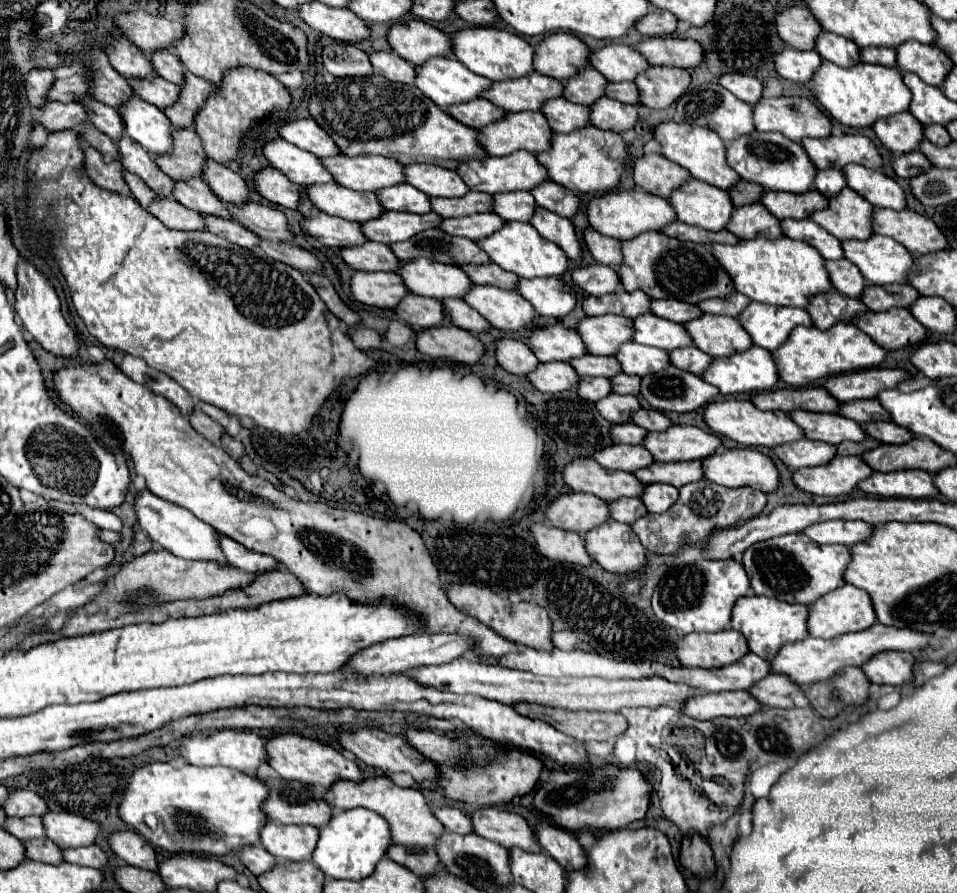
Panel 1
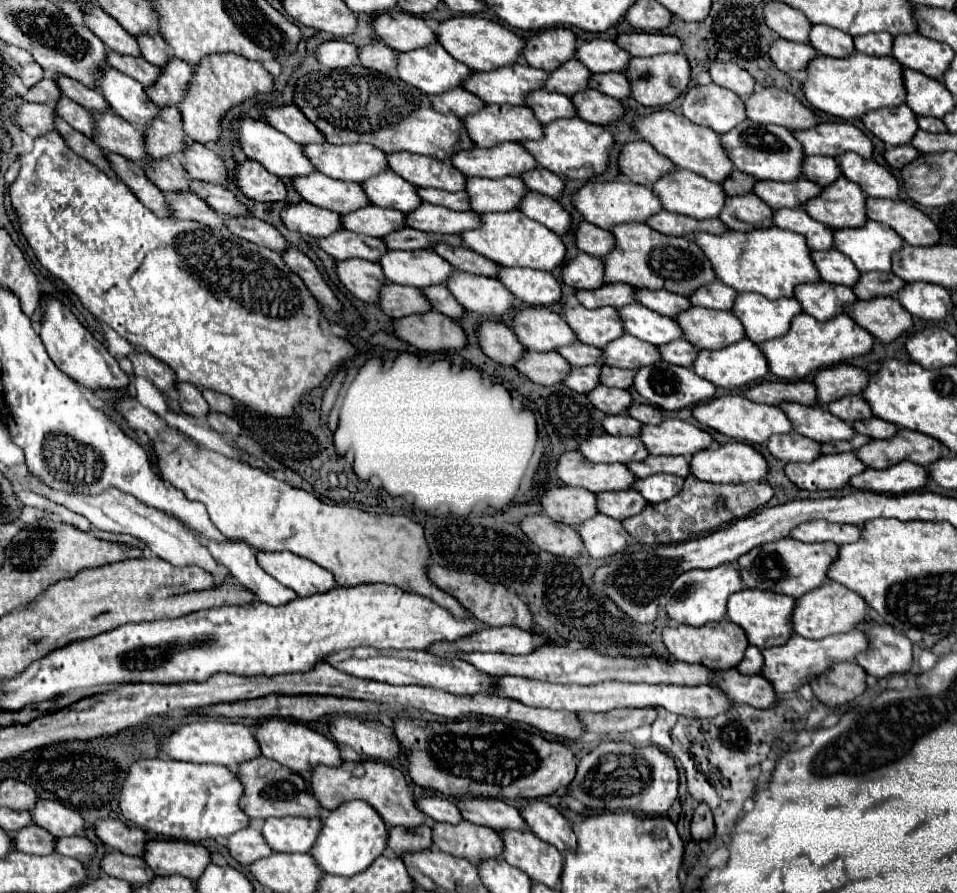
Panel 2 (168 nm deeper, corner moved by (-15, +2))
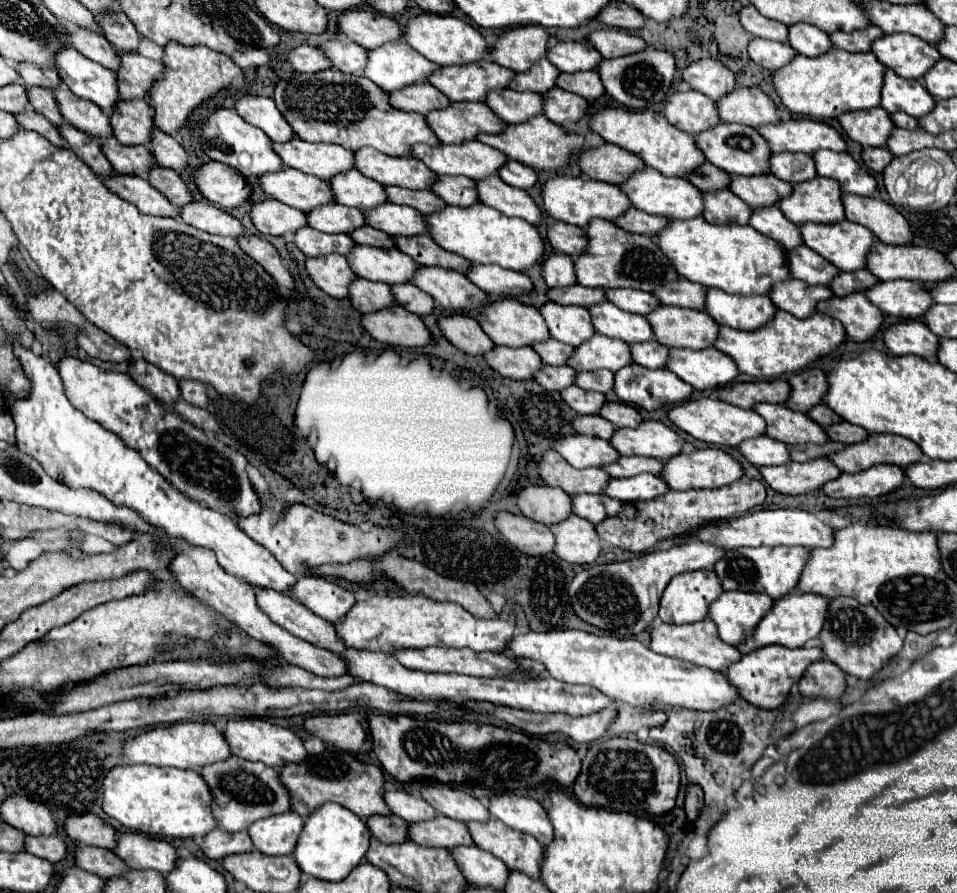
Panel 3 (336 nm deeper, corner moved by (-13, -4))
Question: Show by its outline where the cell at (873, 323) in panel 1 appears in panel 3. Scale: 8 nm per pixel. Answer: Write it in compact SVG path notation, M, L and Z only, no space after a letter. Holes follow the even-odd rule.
M853 293L853 297L833 295L827 301L819 301L815 309L841 321L847 337L853 341L871 339L883 325L883 313L863 293Z

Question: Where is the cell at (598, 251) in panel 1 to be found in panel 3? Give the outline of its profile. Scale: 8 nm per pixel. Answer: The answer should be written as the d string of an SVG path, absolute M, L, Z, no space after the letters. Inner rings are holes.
M553 223L547 227L547 239L551 247L565 255L575 255L585 251L585 231L577 229L569 223Z

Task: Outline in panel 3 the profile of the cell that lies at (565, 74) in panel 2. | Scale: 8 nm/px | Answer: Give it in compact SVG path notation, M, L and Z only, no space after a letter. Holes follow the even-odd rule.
M541 59L537 63L533 63L525 73L517 73L517 77L513 77L513 85L509 85L509 89L545 93L555 87L557 75L559 75L559 71L549 61Z

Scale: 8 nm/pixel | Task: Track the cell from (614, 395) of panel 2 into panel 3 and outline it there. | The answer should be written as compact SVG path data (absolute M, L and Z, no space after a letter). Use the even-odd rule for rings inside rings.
M577 385L561 389L561 399L579 415L597 415L605 403L605 395L597 391L585 391Z

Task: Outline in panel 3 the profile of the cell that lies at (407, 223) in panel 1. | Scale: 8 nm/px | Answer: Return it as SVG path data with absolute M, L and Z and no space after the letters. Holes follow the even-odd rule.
M329 203L307 213L307 225L323 233L349 233L365 225L365 217L359 209Z

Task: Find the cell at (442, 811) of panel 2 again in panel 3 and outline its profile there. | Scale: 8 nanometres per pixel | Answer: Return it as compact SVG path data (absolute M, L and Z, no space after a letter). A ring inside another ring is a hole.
M383 791L383 799L389 805L389 811L407 823L427 821L427 819L435 817L435 811L429 803L425 803L421 797L413 797L405 791Z

